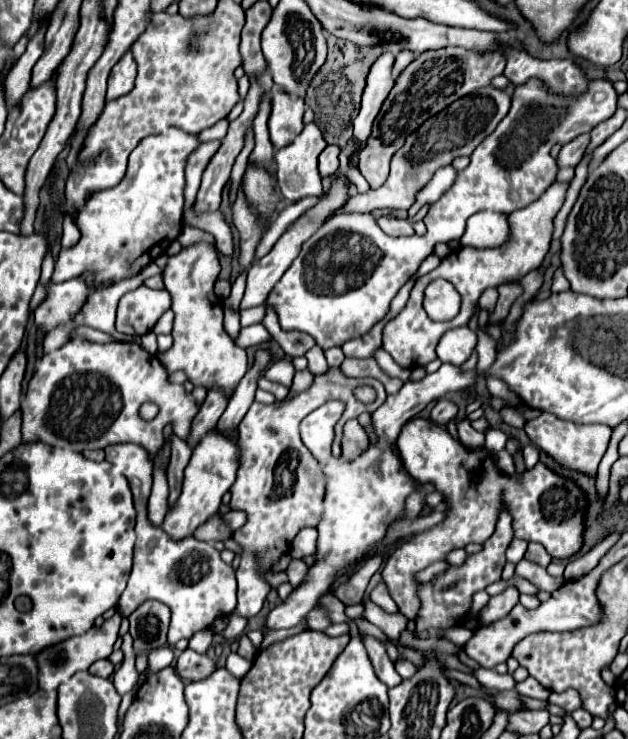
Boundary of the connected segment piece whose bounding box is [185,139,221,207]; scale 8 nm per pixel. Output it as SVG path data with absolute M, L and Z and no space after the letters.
M219 139L217 141L207 141L207 143L201 143L201 147L197 151L191 153L191 159L187 163L187 203L185 203L185 207L195 203L203 171L205 171L207 163L211 161L211 157L215 155L215 151L219 147L221 147Z

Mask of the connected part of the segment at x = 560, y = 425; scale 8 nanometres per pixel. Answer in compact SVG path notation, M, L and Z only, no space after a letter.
M541 413L539 417L531 419L525 423L525 433L531 439L535 447L541 447L557 465L569 471L583 473L587 477L595 477L597 465L601 457L607 451L609 439L611 439L611 427L607 425L577 425L577 423L567 423L561 419L555 419L551 413Z

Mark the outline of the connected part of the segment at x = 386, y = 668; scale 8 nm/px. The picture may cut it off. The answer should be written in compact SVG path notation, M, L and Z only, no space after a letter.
M361 633L361 641L369 653L369 659L373 663L373 669L375 669L375 675L387 685L387 687L395 687L399 685L403 679L399 677L399 673L395 671L395 665L391 663L387 651L385 651L385 645L373 637L373 635L367 635L367 633Z

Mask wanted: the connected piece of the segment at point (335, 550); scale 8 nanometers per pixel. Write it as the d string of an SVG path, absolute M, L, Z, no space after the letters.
M441 365L435 373L427 375L425 379L421 381L409 381L401 387L401 391L393 393L393 395L387 395L385 403L375 409L371 413L371 431L375 433L375 439L371 437L371 433L367 431L369 435L369 447L357 455L355 459L347 459L345 455L341 457L329 457L327 461L321 461L321 471L325 475L325 499L323 499L323 515L321 515L321 521L317 525L317 531L319 531L319 541L317 541L317 553L315 553L315 563L309 567L307 575L305 575L305 581L295 587L291 591L291 595L281 603L277 605L269 617L267 617L267 627L269 629L291 629L291 627L297 627L305 615L313 609L313 605L317 605L317 601L327 595L331 589L335 589L335 585L341 581L343 577L343 569L347 567L353 567L355 563L359 563L361 559L367 557L367 551L377 545L379 541L383 541L387 537L387 531L389 527L399 521L403 515L405 515L405 499L417 491L419 487L419 481L415 481L403 467L399 455L395 453L395 441L397 441L397 435L401 431L401 427L411 419L415 417L419 411L423 411L423 407L427 403L431 403L433 399L439 399L443 397L445 393L449 391L465 391L465 389L471 389L473 383L477 379L477 371L469 371L469 373L461 373L459 367L455 365Z

